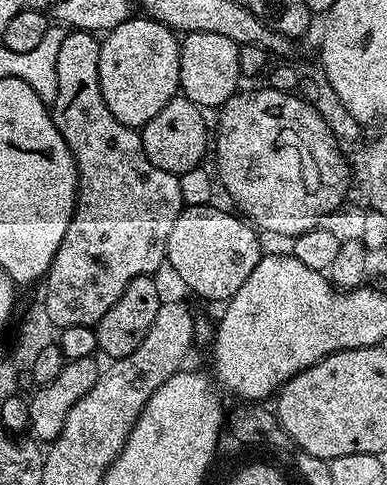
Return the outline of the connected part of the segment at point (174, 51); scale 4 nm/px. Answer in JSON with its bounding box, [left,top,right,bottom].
[98,17,180,129]

